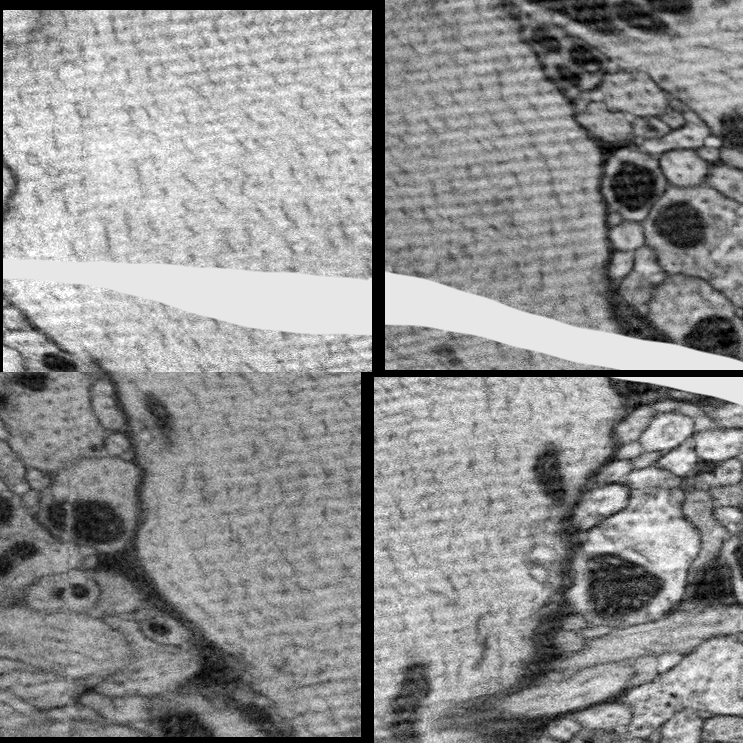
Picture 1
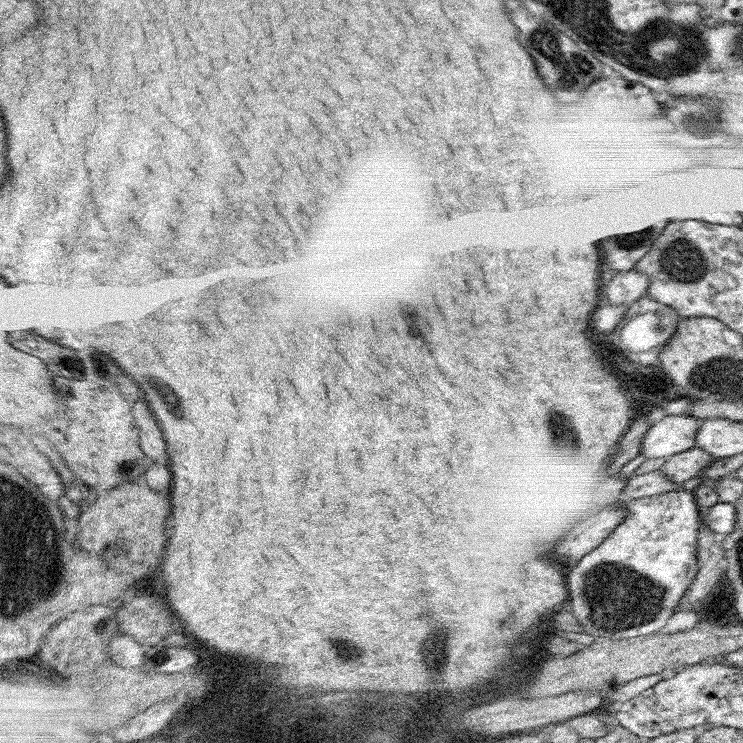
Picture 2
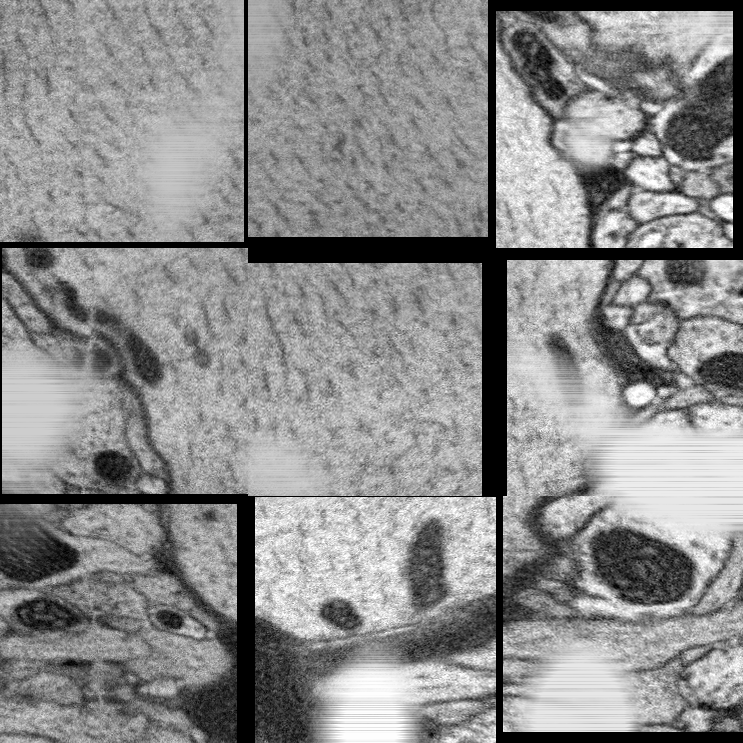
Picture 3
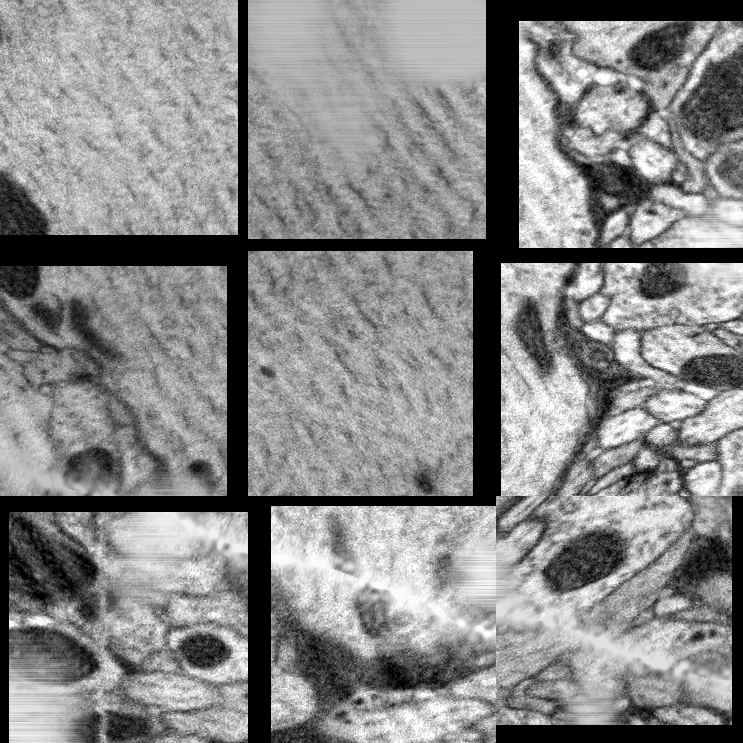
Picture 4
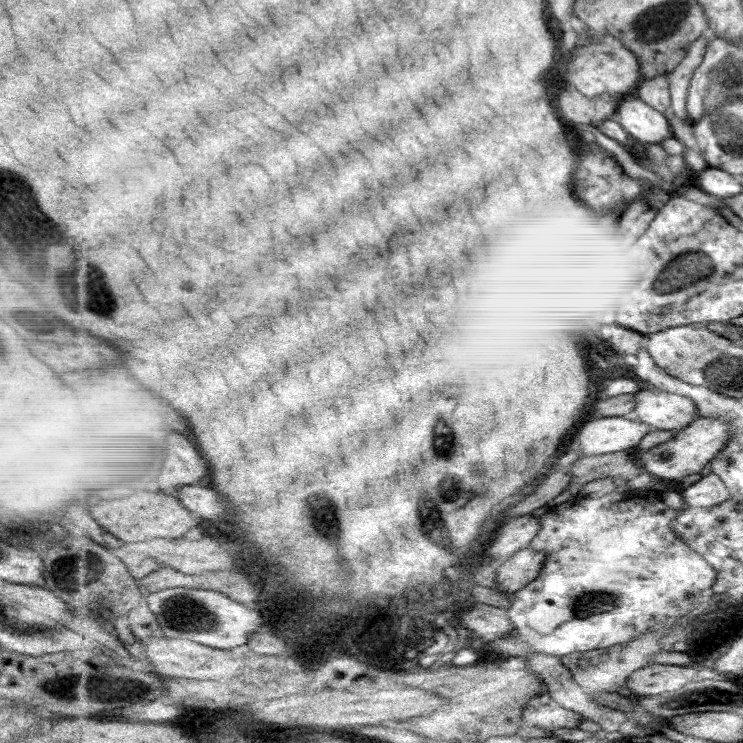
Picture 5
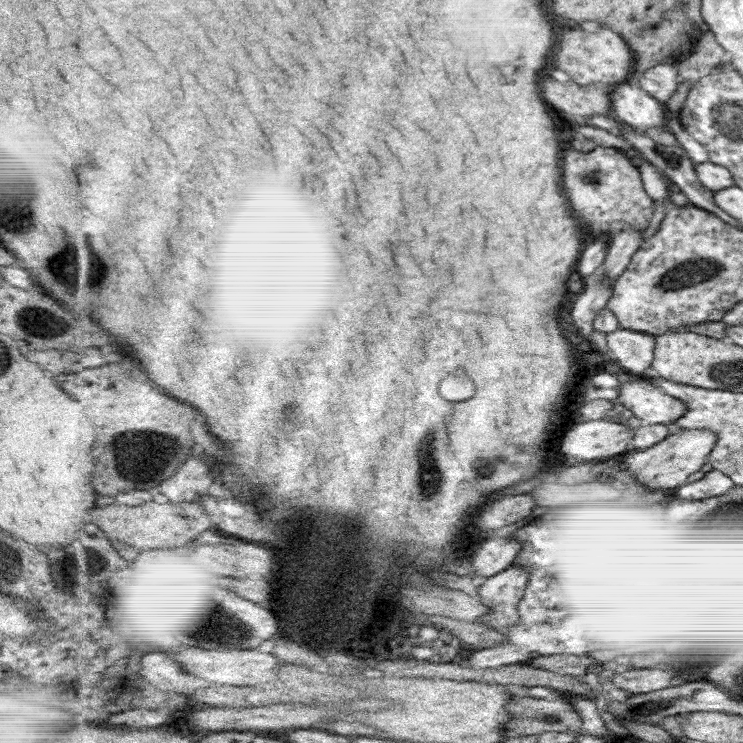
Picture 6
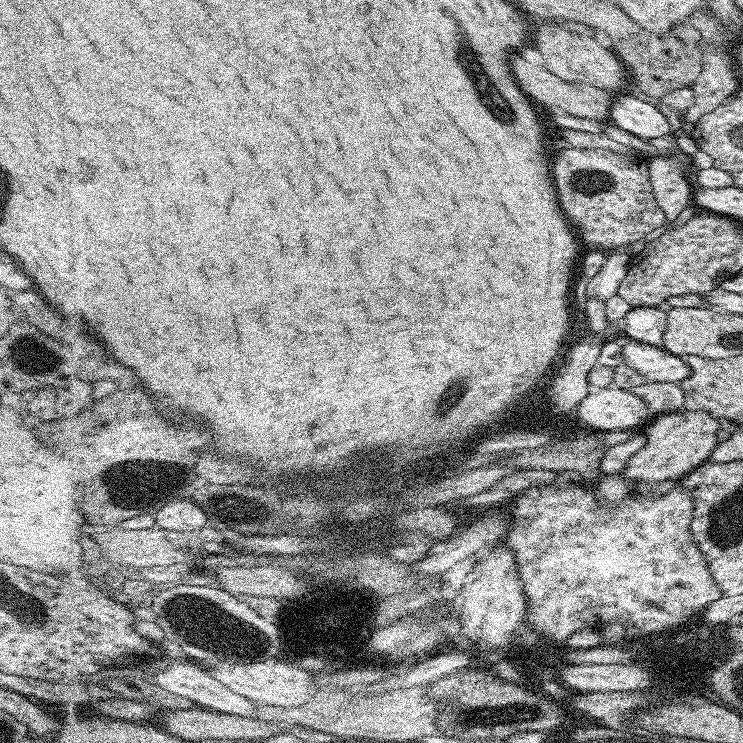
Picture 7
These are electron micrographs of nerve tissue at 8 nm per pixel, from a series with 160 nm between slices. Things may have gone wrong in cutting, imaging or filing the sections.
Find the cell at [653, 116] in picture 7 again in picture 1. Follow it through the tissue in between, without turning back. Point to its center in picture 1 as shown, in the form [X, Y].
[682, 167]

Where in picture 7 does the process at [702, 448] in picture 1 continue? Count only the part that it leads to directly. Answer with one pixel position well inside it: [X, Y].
[657, 364]

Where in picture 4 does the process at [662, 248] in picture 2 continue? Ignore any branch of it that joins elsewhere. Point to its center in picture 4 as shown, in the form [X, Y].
[728, 280]

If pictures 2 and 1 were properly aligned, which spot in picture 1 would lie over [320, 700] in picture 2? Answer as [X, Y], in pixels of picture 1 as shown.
[319, 704]

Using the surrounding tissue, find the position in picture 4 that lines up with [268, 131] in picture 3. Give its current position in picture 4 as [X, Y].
[257, 122]

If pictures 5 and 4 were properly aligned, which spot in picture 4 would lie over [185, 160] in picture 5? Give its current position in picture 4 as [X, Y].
[163, 130]

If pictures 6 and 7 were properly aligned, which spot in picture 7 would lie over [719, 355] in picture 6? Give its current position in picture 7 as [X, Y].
[722, 322]

